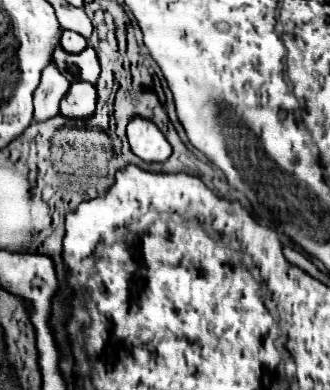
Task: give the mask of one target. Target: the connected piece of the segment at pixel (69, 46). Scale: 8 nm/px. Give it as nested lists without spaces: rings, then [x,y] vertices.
[[[68,30],[68,32],[62,32],[62,42],[60,42],[60,46],[62,46],[66,52],[70,52],[70,54],[78,54],[78,52],[82,52],[82,50],[88,46],[88,40],[86,40],[84,36]]]

